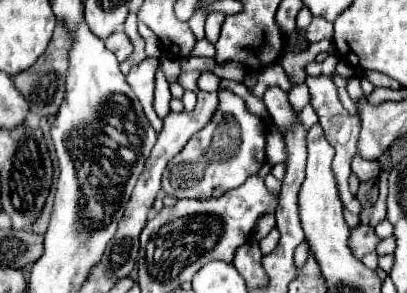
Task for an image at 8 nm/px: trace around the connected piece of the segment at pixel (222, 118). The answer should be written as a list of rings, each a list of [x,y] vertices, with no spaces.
[[[218,90],[219,108],[213,120],[193,136],[183,150],[169,160],[163,174],[163,190],[175,198],[207,200],[241,186],[249,176],[257,174],[265,164],[265,124],[251,114],[245,100],[229,92]]]

